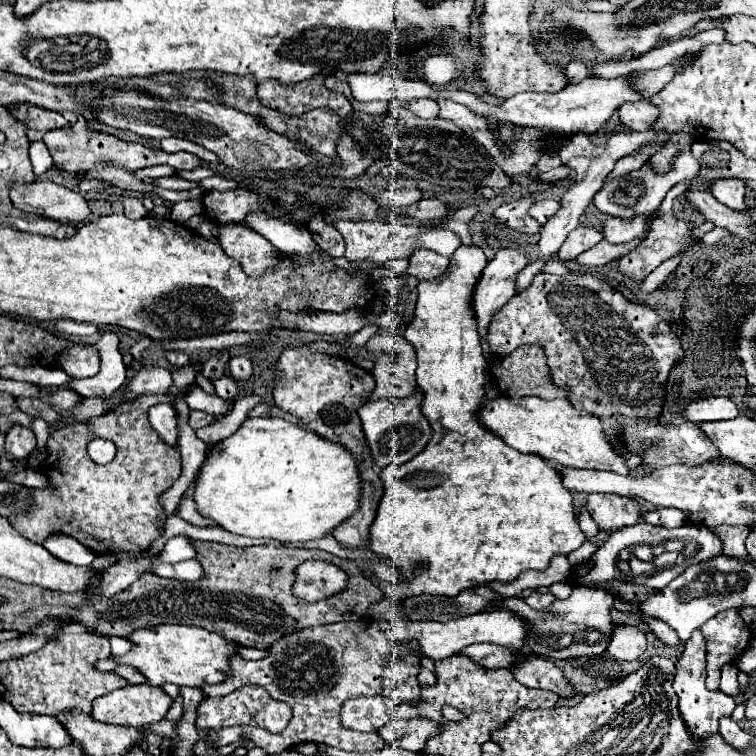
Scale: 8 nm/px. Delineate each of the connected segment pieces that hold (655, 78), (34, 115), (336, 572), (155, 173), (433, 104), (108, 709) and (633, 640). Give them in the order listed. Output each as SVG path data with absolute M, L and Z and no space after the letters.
M666 65L662 69L654 69L654 71L642 71L638 75L638 79L634 81L634 87L638 93L642 93L643 98L650 99L654 93L664 89L675 74L676 69L672 65Z
M16 105L16 107L8 107L12 111L12 115L16 115L16 119L24 121L30 129L38 129L38 131L50 131L50 129L58 129L58 127L68 127L68 119L60 113L54 111L46 111L40 107L32 107L32 105Z
M306 561L298 567L298 581L294 593L306 601L320 601L346 587L346 573L326 561Z
M158 165L158 167L148 167L148 169L138 169L134 175L138 179L144 179L144 177L174 177L178 171L168 167L168 165Z
M416 99L410 103L398 103L402 107L408 107L414 115L422 117L422 119L434 119L438 117L438 101L436 99Z
M142 683L142 685L128 685L122 689L116 689L108 695L102 695L98 699L94 699L92 703L92 717L96 721L102 723L114 723L114 725L130 725L130 727L138 727L142 729L144 725L156 723L160 719L166 717L166 713L170 711L174 699L170 695L164 693L162 687L154 687L150 683Z
M614 625L610 643L608 643L608 653L614 659L624 659L624 661L634 661L646 651L646 637L642 631L638 631L632 625Z

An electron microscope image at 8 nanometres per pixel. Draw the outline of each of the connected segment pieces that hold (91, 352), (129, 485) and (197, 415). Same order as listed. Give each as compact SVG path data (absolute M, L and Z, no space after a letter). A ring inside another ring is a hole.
M78 345L68 355L64 355L64 363L60 363L60 369L64 369L72 377L94 377L100 369L98 351L92 345Z
M140 395L88 423L70 423L52 431L42 471L54 489L34 489L36 511L10 519L16 531L36 543L42 543L50 533L72 535L94 553L116 549L128 549L134 555L146 553L152 541L164 535L164 527L160 527L160 515L164 513L160 497L180 477L180 451L160 443L148 423L148 409L156 403L172 403L172 399L178 399L178 395ZM94 437L114 441L118 451L108 465L98 465L90 459L86 445Z
M192 411L192 429L200 429L204 425L210 425L214 421L214 417L210 413L204 411Z

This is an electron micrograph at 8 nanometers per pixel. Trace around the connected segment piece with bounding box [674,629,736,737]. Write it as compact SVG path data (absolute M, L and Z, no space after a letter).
M696 629L692 633L692 637L686 641L684 653L680 655L680 659L676 663L676 677L674 677L674 691L676 691L678 699L680 699L680 713L682 713L684 721L686 721L686 725L688 725L688 729L696 737L716 733L720 717L732 715L732 711L736 707L732 697L724 695L722 691L708 691L704 681L706 681L706 643L704 643L702 631Z

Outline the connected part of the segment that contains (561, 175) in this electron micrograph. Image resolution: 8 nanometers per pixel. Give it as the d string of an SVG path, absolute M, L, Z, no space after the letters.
M563 165L549 172L540 173L540 175L538 175L538 180L547 183L555 183L563 180L565 177L568 177L568 175L570 175L570 169Z

